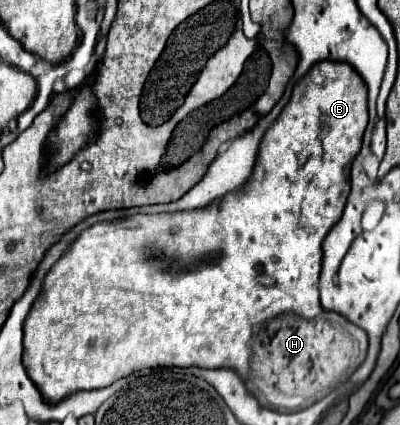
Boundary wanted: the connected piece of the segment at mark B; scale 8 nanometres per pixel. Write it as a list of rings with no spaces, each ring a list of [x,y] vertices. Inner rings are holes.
[[[320,61],[294,85],[288,105],[282,109],[280,117],[266,131],[260,143],[260,153],[258,153],[254,173],[242,189],[228,193],[226,197],[218,199],[216,203],[204,209],[160,213],[160,215],[134,215],[134,217],[116,219],[116,221],[102,221],[86,229],[46,275],[42,293],[34,301],[24,323],[24,367],[28,369],[30,365],[28,375],[38,385],[42,395],[48,401],[56,403],[58,399],[64,399],[70,393],[102,389],[134,371],[152,369],[152,367],[206,367],[206,369],[230,367],[238,371],[242,377],[248,377],[250,357],[252,357],[250,337],[252,337],[254,325],[270,321],[272,317],[286,311],[292,311],[300,317],[314,317],[314,315],[322,315],[324,311],[318,297],[318,277],[322,269],[322,241],[326,233],[334,227],[334,223],[338,223],[338,219],[342,217],[342,211],[350,193],[350,167],[362,147],[362,135],[366,125],[368,125],[368,87],[364,79],[348,63]],[[260,269],[262,269],[262,275],[274,277],[274,285],[264,287],[258,283]]]

